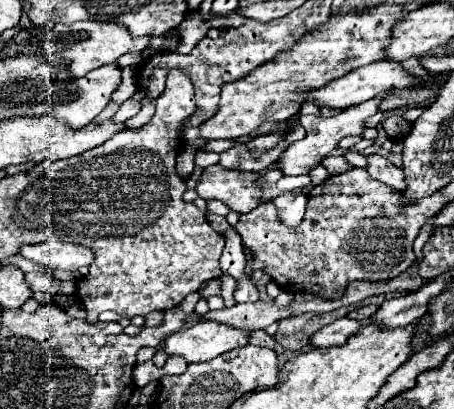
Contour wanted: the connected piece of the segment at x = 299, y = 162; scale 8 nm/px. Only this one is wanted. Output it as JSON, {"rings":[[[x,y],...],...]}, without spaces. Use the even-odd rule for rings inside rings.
{"rings":[[[384,95],[376,97],[376,99],[370,99],[362,105],[354,105],[350,109],[344,109],[342,113],[334,115],[334,117],[324,117],[324,115],[302,115],[300,117],[300,125],[302,127],[310,127],[310,133],[302,139],[302,141],[296,141],[292,143],[286,151],[284,151],[284,157],[278,161],[280,165],[280,171],[284,175],[306,175],[316,163],[320,163],[336,145],[342,137],[346,135],[360,135],[364,131],[362,123],[364,119],[368,119],[370,115],[374,115],[378,111],[378,101],[382,101]]]}

